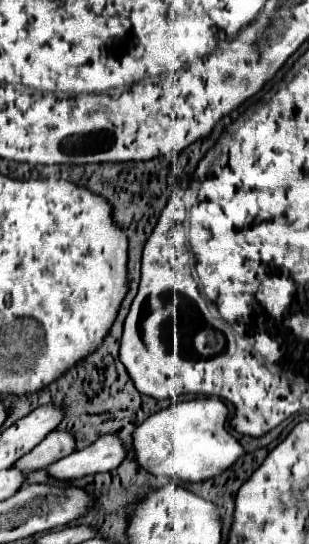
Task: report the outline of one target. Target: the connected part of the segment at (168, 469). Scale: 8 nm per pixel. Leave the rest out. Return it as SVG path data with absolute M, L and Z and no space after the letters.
M194 398L172 404L152 414L134 432L136 460L150 474L164 474L182 482L204 482L220 476L246 454L244 446L230 434L230 412L218 398Z

